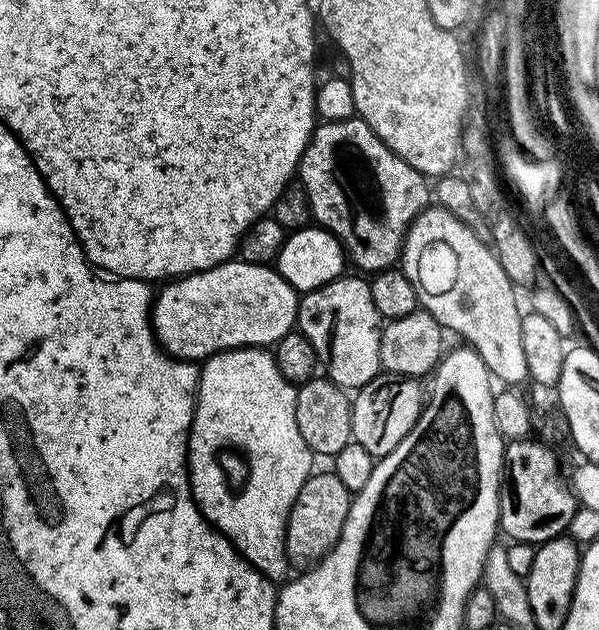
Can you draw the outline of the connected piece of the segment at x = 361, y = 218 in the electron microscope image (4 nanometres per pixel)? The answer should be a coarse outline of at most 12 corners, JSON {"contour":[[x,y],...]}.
{"contour":[[358,116],[316,124],[297,181],[367,275],[400,260],[428,178]]}

